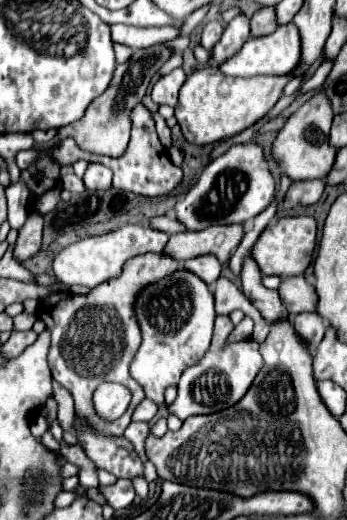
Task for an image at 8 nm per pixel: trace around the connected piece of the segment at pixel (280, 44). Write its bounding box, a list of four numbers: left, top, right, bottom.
[218,22,300,76]

